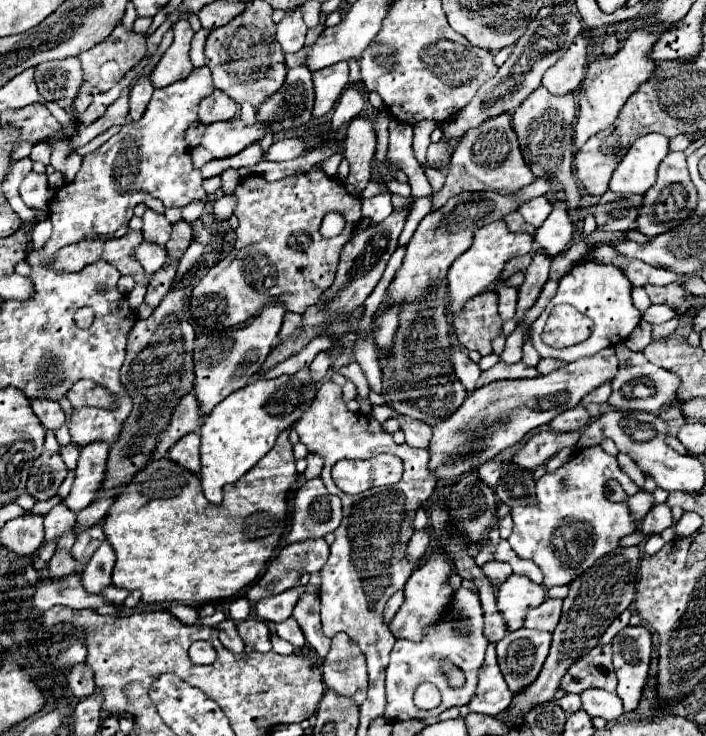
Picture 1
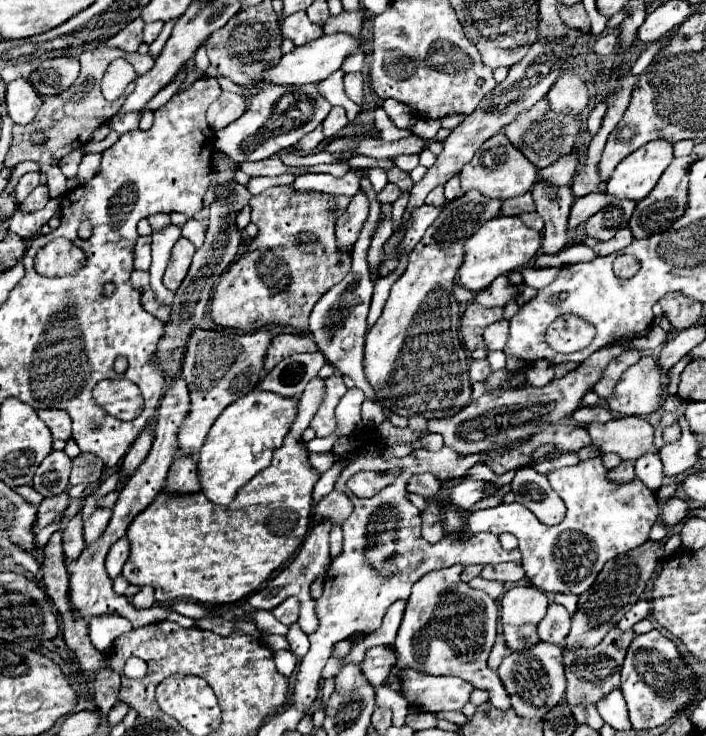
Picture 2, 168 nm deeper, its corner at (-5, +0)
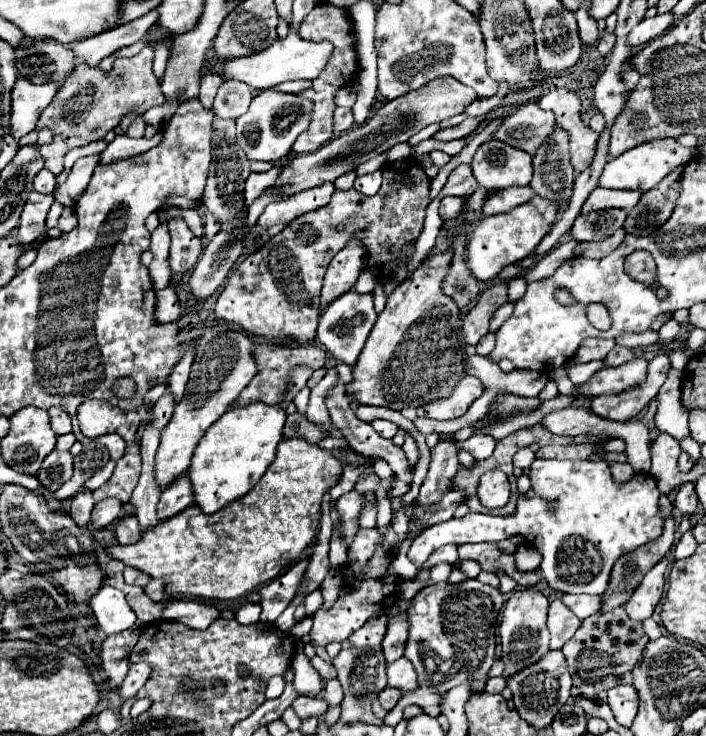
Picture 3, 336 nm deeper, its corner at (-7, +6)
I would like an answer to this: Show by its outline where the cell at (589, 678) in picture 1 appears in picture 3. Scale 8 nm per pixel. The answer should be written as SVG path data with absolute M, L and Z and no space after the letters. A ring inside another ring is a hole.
M615 608L613 612L597 612L583 620L575 636L563 646L563 654L573 676L573 700L585 710L587 716L595 718L613 718L607 706L607 690L617 684L633 684L631 672L641 660L643 646L649 642L649 636L643 632L641 622L629 620L625 608Z

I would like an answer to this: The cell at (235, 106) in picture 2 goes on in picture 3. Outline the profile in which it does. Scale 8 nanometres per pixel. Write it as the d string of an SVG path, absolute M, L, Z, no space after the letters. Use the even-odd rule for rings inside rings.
M225 80L215 96L213 110L221 118L239 118L257 96L257 90L239 82L239 80Z

